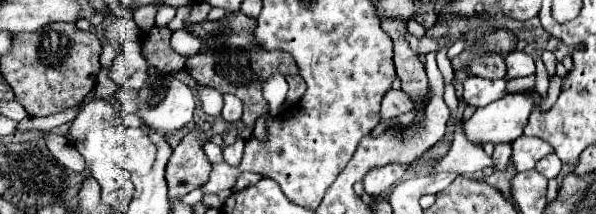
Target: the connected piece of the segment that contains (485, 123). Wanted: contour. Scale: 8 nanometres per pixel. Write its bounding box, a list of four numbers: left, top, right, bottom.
[463,92,531,144]

